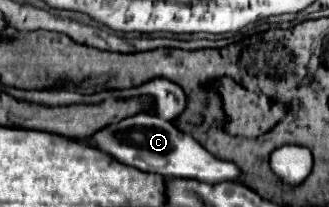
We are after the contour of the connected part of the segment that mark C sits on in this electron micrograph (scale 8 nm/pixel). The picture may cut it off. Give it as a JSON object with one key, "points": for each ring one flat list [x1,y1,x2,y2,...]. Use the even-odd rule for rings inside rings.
{"points":[[139,113,139,115,127,117,121,123,115,123,97,131,87,141,91,147,111,153,121,163,127,163,147,173,159,173,163,177,183,177,183,179,197,179,207,183,241,179,241,169,237,165,233,165,231,161,213,157,191,135,179,131,171,121,165,121,151,113]]}

